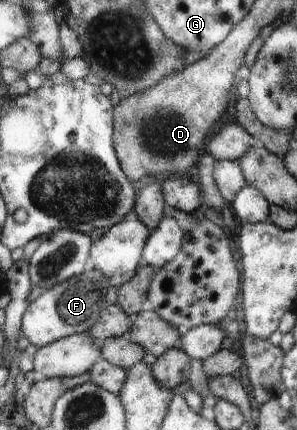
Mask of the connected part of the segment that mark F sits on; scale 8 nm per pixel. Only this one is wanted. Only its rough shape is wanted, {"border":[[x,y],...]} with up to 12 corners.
{"border":[[92,269],[27,306],[21,336],[40,348],[88,333],[111,285]]}

